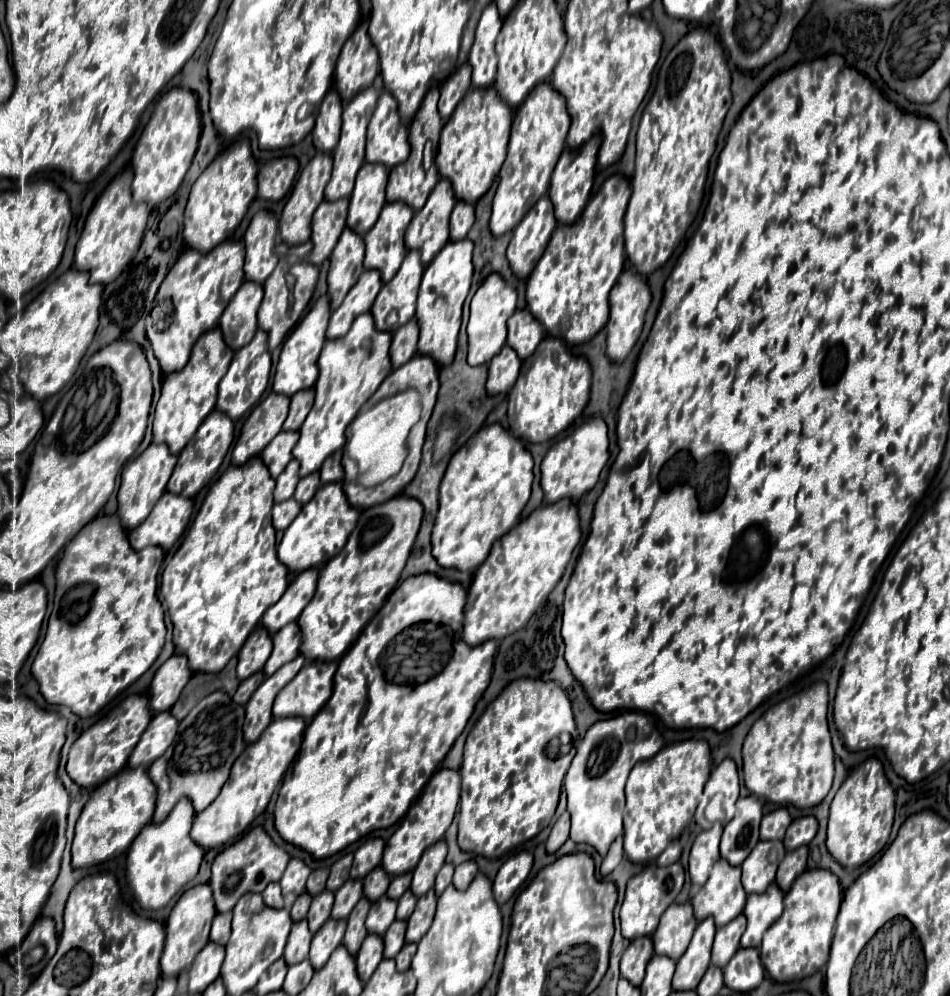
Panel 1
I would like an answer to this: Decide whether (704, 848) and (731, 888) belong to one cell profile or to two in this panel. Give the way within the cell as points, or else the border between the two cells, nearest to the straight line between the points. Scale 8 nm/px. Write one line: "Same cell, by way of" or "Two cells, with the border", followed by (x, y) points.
Two cells, with the border (695, 891), (697, 889), (700, 889), (708, 881), (710, 872), (712, 871), (714, 864), (719, 859), (721, 859)

